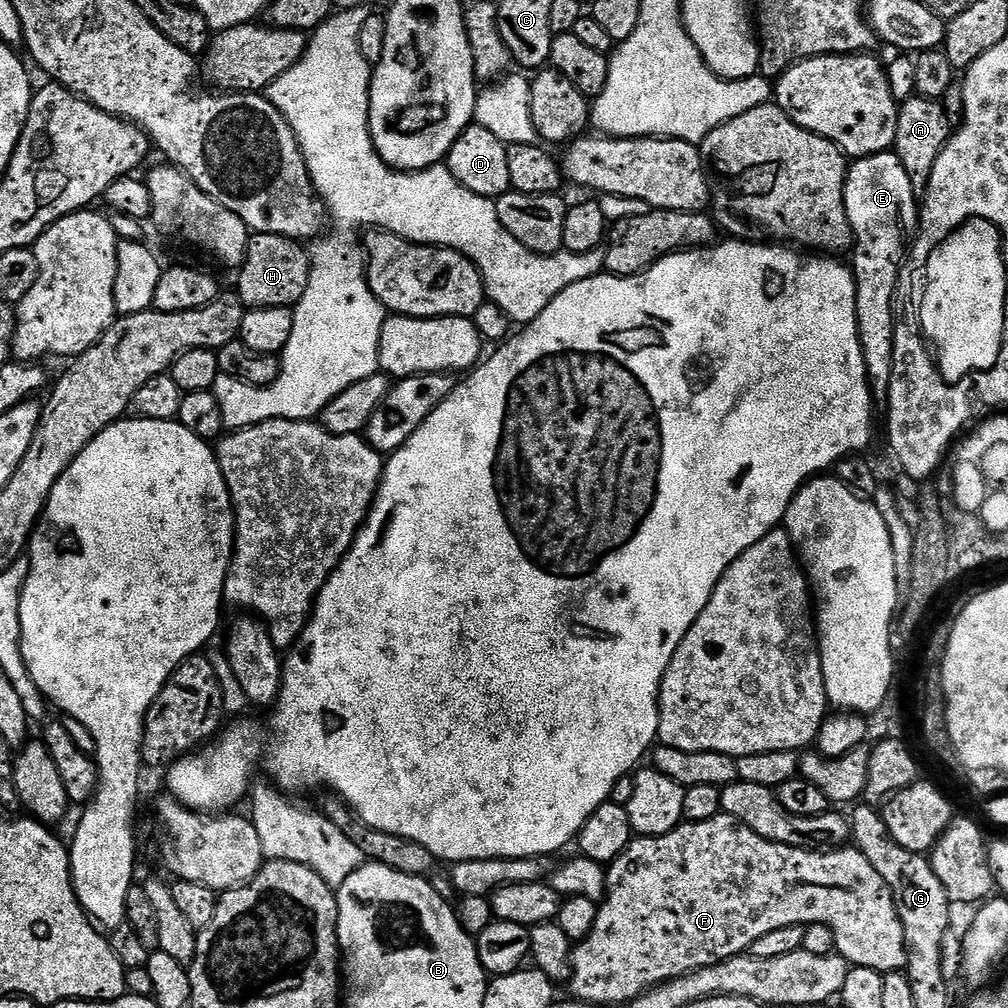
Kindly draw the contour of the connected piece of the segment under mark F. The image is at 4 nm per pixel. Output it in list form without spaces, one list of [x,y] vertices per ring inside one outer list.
[[[719,815],[710,818],[706,822],[681,823],[670,834],[661,836],[641,836],[633,839],[618,858],[607,865],[608,891],[604,893],[603,900],[599,901],[596,910],[596,921],[592,927],[592,933],[586,939],[579,941],[572,950],[572,967],[570,969],[570,981],[572,980],[572,992],[580,1000],[588,1004],[620,1004],[627,1005],[629,1000],[643,996],[650,988],[658,984],[664,984],[667,980],[673,980],[679,976],[685,976],[687,972],[693,972],[699,968],[710,966],[716,960],[725,960],[731,956],[743,956],[751,949],[758,938],[770,934],[774,930],[782,930],[786,926],[807,926],[821,924],[826,926],[834,934],[836,939],[836,952],[849,965],[857,968],[872,968],[878,973],[887,974],[901,971],[908,963],[908,951],[904,945],[902,934],[902,922],[896,909],[894,898],[878,870],[870,866],[870,858],[862,854],[855,846],[845,846],[835,850],[809,850],[807,848],[791,848],[785,844],[775,844],[750,830],[745,824],[740,824],[733,816]]]

